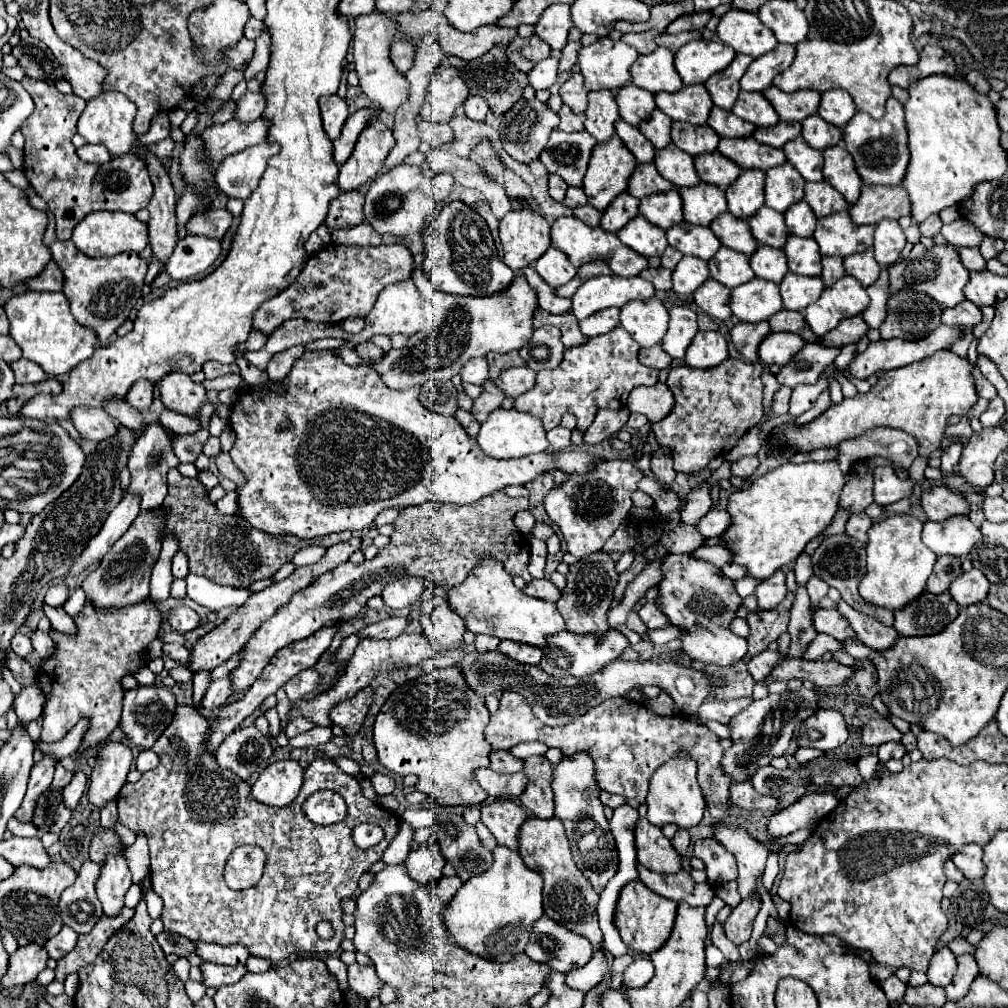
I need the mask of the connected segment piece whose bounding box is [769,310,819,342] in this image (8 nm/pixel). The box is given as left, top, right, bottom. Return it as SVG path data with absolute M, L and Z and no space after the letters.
M781 310L779 314L769 318L769 324L773 332L793 332L793 334L799 334L805 342L819 342L819 336L813 334L813 330L807 326L801 312Z

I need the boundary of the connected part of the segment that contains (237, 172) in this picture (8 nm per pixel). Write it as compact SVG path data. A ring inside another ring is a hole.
M261 142L249 146L237 154L229 154L217 168L217 184L229 198L245 200L257 186L267 160L279 152L279 146L273 142Z

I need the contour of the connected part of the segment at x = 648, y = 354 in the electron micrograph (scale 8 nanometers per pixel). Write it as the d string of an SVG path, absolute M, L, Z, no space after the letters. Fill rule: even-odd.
M657 344L657 346L651 346L651 348L643 348L639 352L639 362L649 366L649 368L657 368L657 370L663 370L663 368L669 368L673 358Z

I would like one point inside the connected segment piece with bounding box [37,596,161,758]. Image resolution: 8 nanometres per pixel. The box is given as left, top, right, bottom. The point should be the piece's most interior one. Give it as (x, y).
(82, 679)

